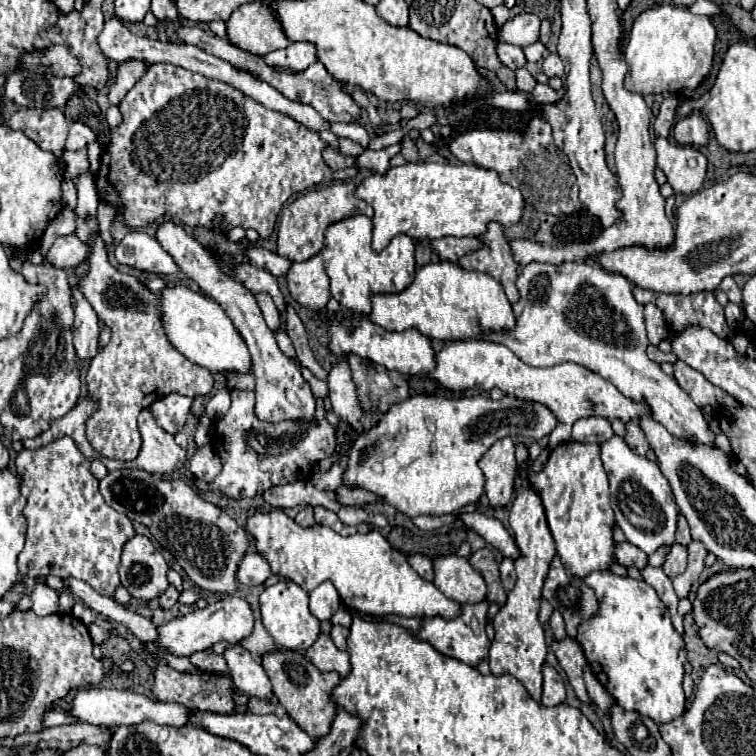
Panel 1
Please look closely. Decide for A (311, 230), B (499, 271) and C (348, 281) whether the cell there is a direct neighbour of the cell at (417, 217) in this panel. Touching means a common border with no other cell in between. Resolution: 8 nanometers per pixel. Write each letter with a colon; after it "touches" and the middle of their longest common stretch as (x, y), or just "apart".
A: touches (362, 200)
B: touches (487, 224)
C: touches (389, 242)

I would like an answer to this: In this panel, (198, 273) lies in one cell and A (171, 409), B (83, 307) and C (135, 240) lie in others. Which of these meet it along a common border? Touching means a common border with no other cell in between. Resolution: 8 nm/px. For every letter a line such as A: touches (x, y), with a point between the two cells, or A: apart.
A: apart
B: apart
C: touches (167, 253)

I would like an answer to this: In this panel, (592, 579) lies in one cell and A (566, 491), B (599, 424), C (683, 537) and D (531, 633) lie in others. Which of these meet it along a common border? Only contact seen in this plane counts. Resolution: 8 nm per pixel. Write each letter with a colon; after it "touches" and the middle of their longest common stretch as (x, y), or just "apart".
A: touches (595, 570)
B: apart
C: apart
D: apart

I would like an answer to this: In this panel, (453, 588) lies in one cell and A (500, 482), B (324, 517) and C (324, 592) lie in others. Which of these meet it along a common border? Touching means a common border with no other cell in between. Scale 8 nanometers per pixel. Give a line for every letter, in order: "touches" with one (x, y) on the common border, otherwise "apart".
A: apart
B: apart
C: apart

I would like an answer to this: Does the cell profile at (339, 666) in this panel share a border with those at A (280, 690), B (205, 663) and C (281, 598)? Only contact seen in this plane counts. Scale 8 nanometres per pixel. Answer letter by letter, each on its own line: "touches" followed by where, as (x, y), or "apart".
A: touches (320, 669)
B: apart
C: touches (313, 642)

